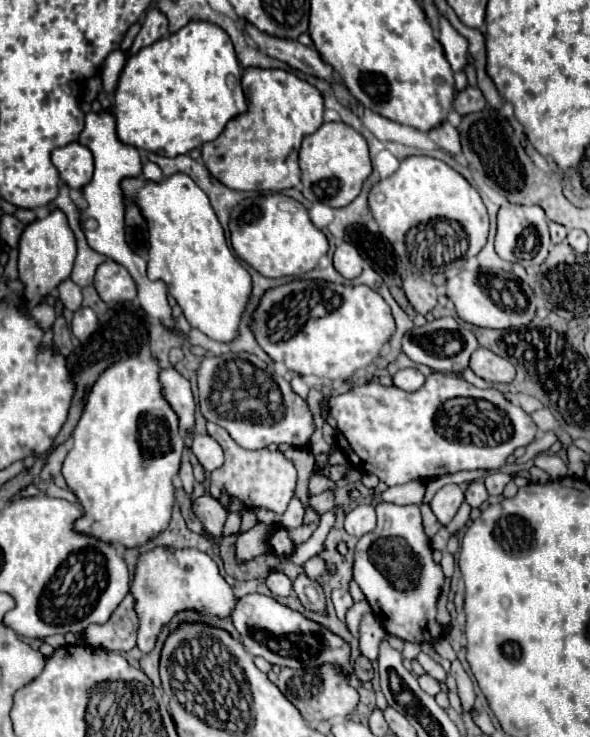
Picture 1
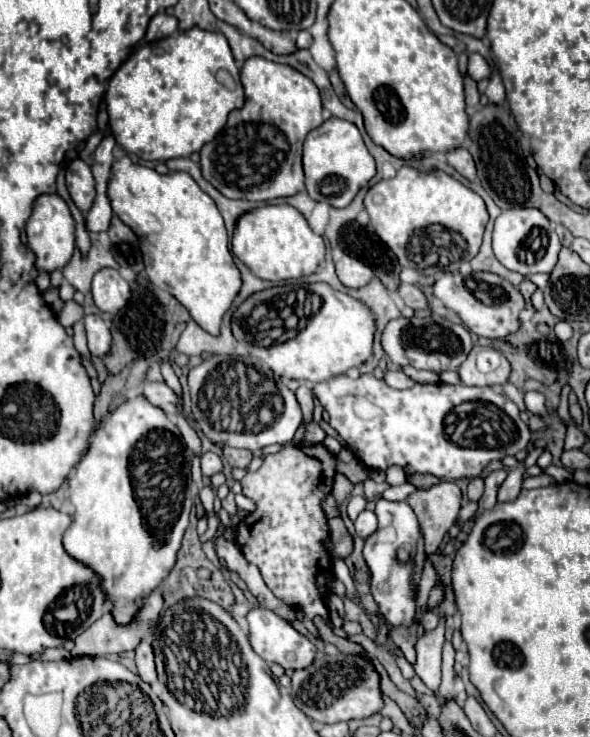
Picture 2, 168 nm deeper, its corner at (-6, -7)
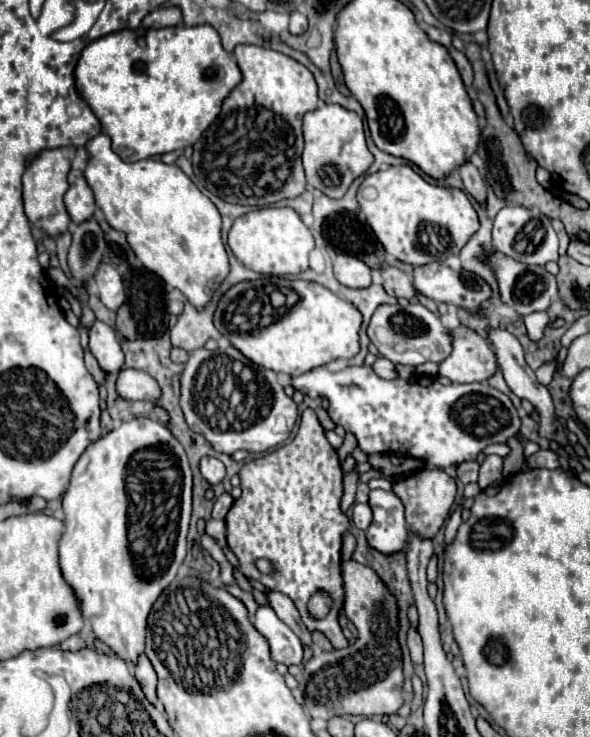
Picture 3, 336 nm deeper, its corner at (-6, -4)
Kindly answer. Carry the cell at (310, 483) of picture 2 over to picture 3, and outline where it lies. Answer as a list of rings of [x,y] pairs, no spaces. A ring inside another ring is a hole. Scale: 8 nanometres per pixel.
[[[307,408],[301,414],[301,426],[293,442],[269,452],[263,458],[247,462],[239,470],[241,478],[241,498],[235,500],[233,508],[229,510],[225,522],[227,522],[227,544],[233,550],[233,554],[241,562],[241,570],[245,576],[261,582],[263,586],[271,590],[279,590],[287,594],[299,614],[303,624],[309,628],[309,632],[323,632],[333,648],[345,648],[349,642],[341,632],[341,626],[337,622],[337,614],[343,608],[343,580],[341,580],[341,536],[349,530],[349,520],[339,508],[339,500],[343,494],[343,470],[339,464],[339,456],[335,448],[327,442],[325,432],[311,408]],[[257,558],[265,558],[273,564],[271,574],[259,574],[257,568],[253,568]],[[315,592],[327,592],[333,598],[333,610],[329,610],[329,616],[323,620],[311,620],[307,614],[307,602]]]

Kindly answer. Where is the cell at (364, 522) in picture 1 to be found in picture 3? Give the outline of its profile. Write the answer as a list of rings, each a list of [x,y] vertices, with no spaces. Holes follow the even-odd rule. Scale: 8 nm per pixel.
[[[355,504],[353,506],[353,524],[361,530],[367,530],[369,524],[373,520],[373,512],[369,508],[369,504]]]

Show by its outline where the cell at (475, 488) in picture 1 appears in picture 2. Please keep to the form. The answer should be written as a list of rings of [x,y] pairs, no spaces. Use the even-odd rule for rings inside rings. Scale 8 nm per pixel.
[[[483,475],[475,477],[469,481],[469,487],[467,487],[467,495],[471,501],[477,501],[481,497],[481,491],[483,491]]]

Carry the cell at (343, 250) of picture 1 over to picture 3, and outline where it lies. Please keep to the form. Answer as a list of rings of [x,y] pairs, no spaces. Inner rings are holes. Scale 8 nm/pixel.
[[[339,254],[333,262],[335,278],[349,288],[367,288],[371,284],[371,268],[355,256]]]

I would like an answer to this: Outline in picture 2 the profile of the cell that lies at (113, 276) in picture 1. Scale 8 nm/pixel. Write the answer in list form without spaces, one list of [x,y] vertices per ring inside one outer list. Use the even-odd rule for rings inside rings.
[[[101,269],[93,277],[91,293],[93,293],[95,305],[101,311],[115,315],[117,311],[121,311],[127,305],[127,301],[131,297],[131,287],[119,275],[119,271],[115,271],[115,269]]]

